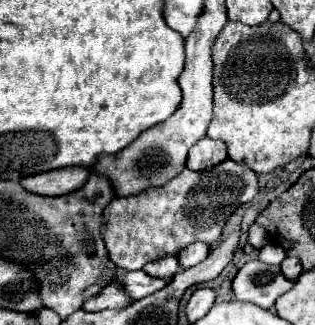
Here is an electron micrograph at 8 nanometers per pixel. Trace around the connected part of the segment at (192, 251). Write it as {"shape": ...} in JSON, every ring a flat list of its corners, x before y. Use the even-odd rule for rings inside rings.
{"shape":[[194,242,190,246,186,246,180,254,178,254,178,260,180,260,180,266,182,268,192,268,196,264,200,264,210,252,210,246,204,244,204,242]]}

